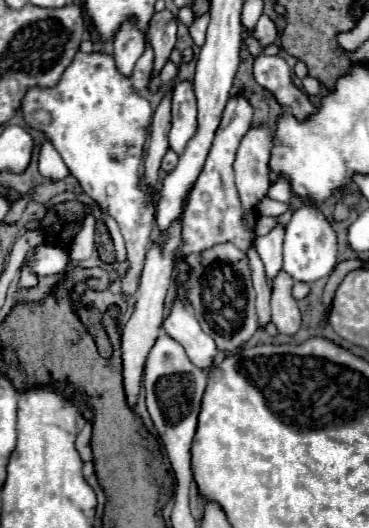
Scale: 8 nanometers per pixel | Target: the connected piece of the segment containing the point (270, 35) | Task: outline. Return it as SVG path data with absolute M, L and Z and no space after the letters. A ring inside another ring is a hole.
M262 16L256 24L256 30L254 30L254 36L262 40L264 46L272 44L276 38L278 38L278 28L276 28L276 22L270 18L270 16Z

